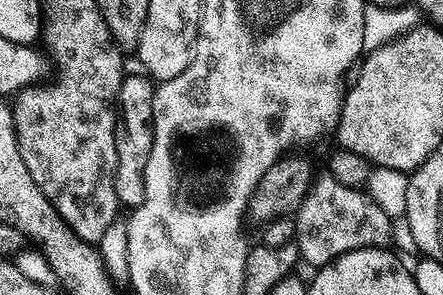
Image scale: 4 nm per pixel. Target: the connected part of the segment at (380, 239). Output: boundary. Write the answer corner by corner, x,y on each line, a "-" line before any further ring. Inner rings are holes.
324,173
313,182
304,207
308,211
308,247
306,243
306,263
312,269
325,267
339,255
357,251
363,247
387,248
392,239
394,219
388,216
363,190
355,191
346,185
338,185
332,176

